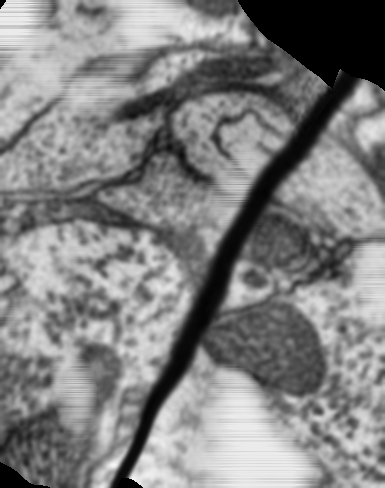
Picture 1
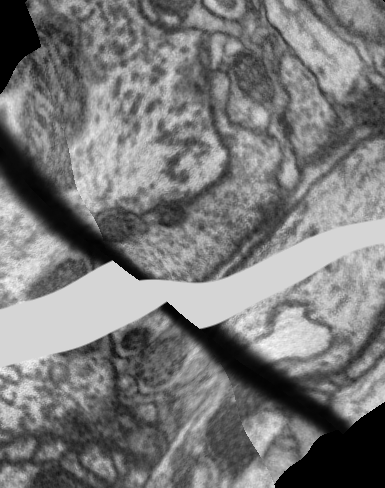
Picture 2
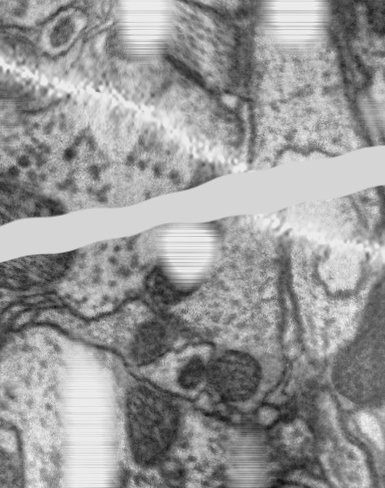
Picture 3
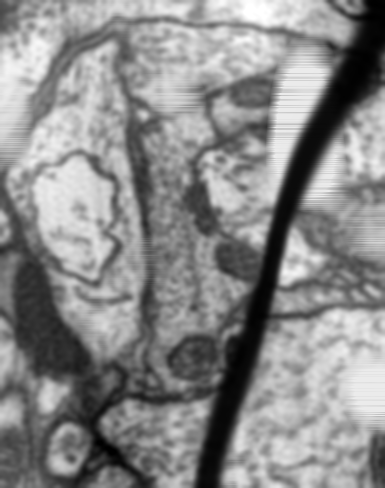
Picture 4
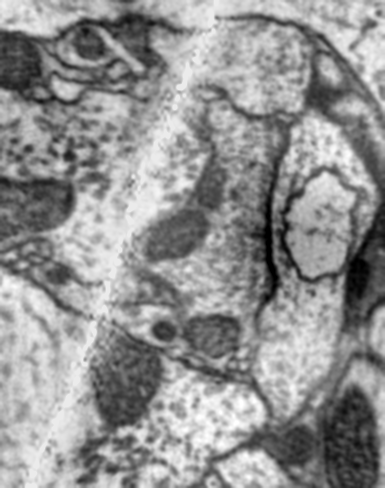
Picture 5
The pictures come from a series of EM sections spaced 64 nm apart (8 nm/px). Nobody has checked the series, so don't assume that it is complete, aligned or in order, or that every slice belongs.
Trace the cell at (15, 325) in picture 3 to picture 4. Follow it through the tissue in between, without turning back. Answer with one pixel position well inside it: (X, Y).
(357, 298)

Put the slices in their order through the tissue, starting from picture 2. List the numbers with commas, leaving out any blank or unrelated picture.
2, 3, 4, 5, 1

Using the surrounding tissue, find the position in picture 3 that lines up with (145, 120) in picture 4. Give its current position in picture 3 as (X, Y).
(235, 107)

